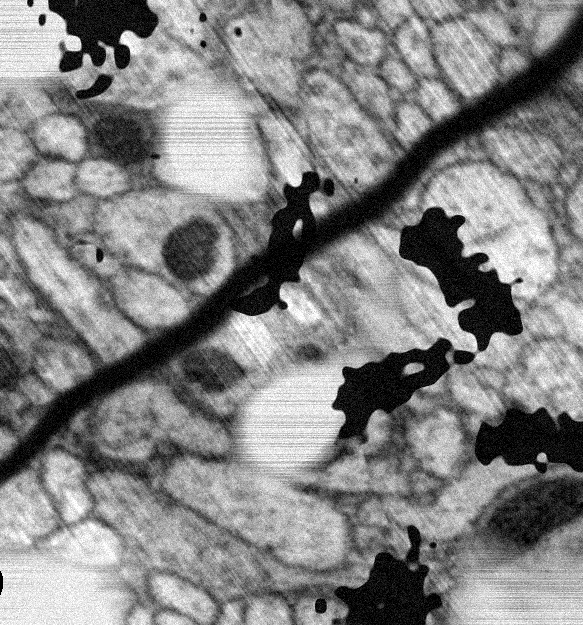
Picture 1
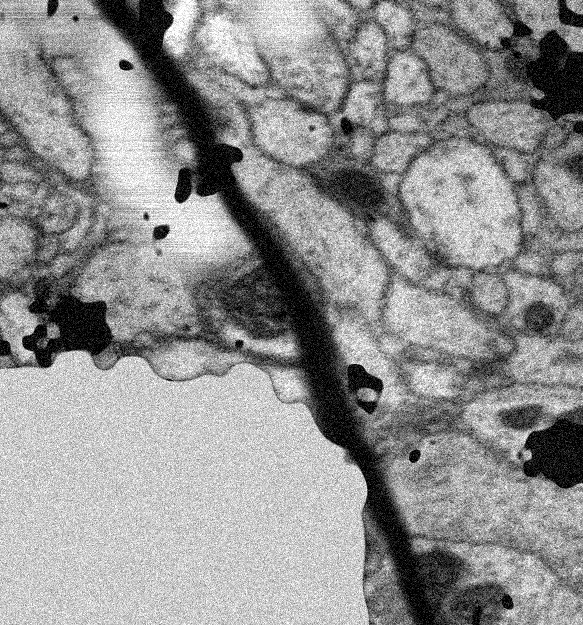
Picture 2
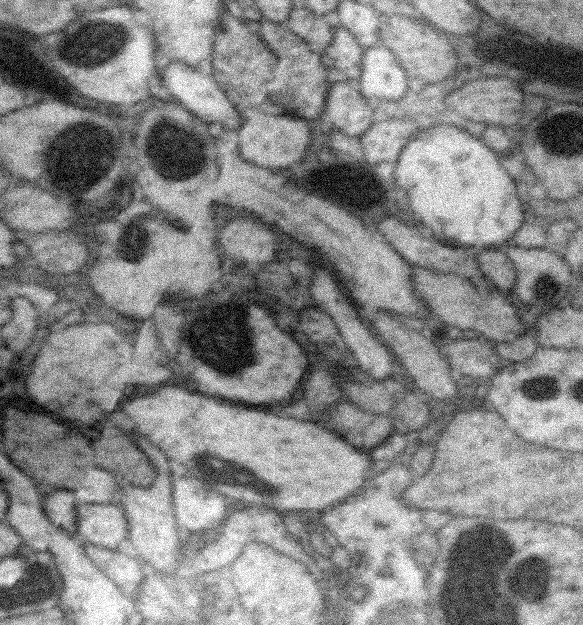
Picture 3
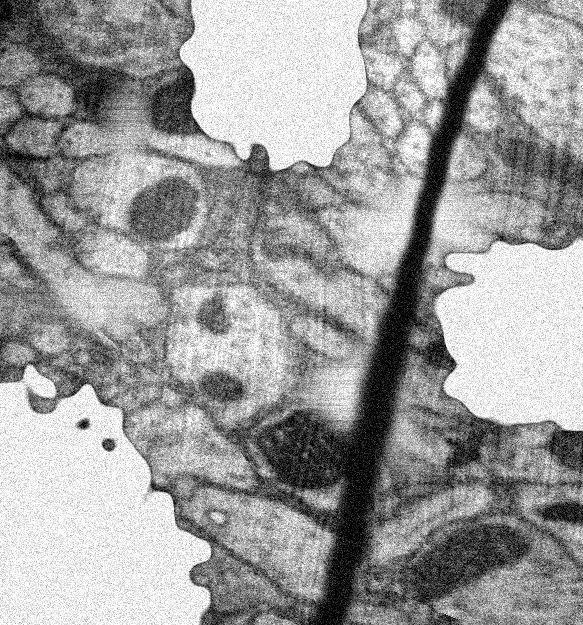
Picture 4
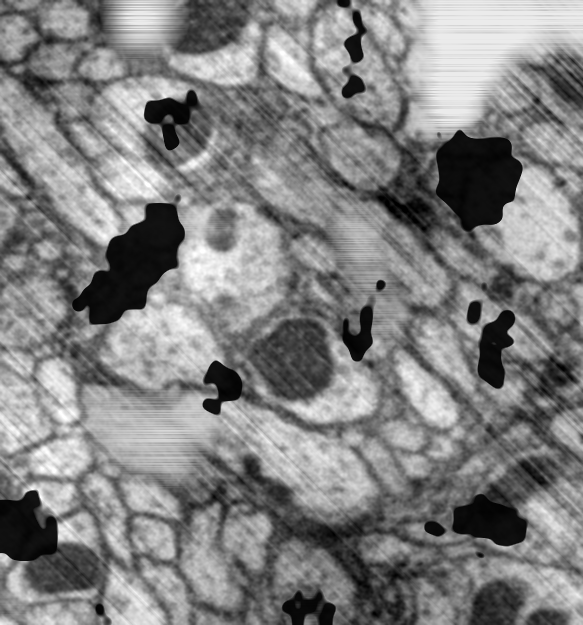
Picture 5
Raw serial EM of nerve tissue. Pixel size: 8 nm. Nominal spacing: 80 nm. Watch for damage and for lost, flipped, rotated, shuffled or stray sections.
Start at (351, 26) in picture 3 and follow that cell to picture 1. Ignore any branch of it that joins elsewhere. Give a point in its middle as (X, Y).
(442, 104)

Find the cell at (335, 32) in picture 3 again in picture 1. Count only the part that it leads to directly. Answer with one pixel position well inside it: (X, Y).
(412, 123)

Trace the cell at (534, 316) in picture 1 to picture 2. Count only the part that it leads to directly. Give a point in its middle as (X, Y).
(488, 292)

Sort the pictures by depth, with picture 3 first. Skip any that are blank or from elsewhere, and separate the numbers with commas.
3, 2, 5, 4, 1

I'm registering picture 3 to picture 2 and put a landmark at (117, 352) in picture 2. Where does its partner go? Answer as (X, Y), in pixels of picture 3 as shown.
(82, 434)

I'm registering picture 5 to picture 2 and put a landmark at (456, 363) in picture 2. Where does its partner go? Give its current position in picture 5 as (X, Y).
(536, 379)

